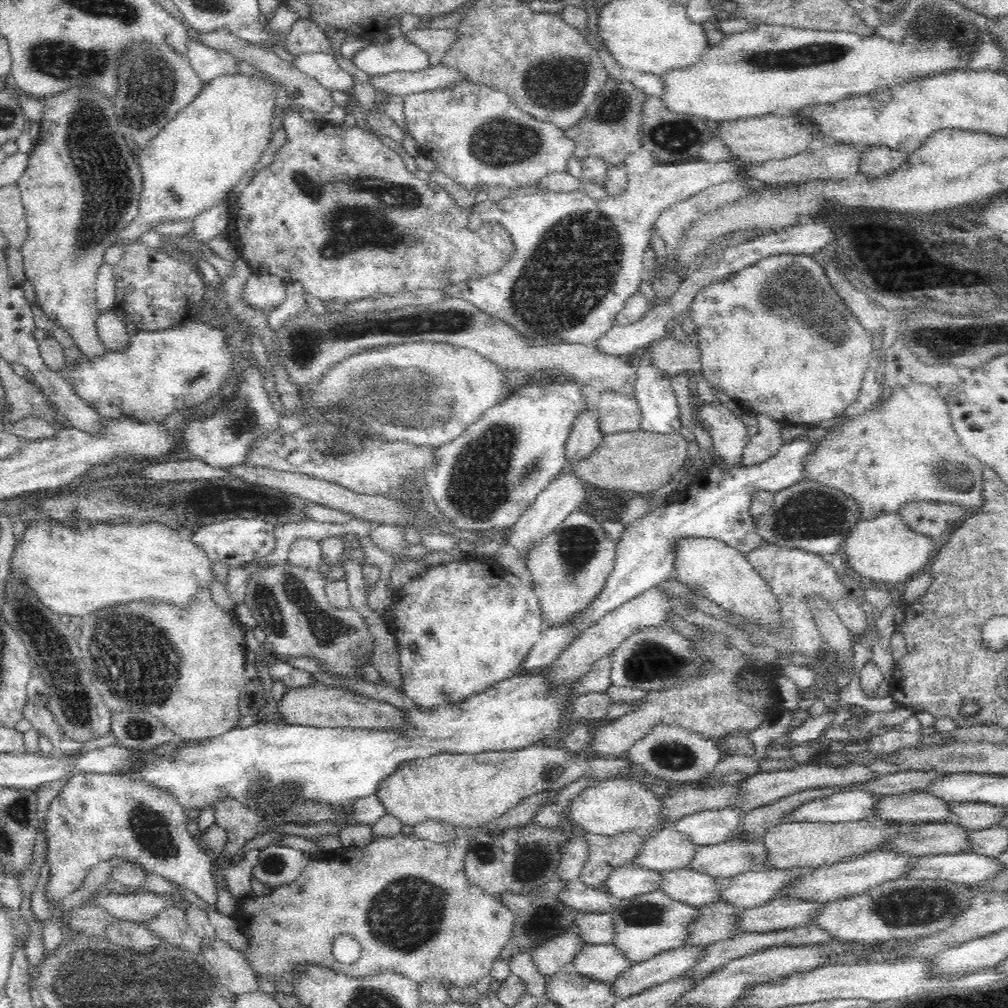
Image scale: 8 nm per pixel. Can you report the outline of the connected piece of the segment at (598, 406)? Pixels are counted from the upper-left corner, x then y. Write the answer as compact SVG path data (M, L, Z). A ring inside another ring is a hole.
M604 391L600 393L600 399L595 404L596 419L598 419L598 427L603 436L615 432L635 431L641 428L641 412L637 398L632 395L620 395L612 391Z

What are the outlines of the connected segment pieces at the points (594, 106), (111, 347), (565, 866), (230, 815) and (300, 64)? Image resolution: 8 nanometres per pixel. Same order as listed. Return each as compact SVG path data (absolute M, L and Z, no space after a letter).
M626 75L621 81L609 78L604 84L604 87L600 88L600 92L598 92L598 96L594 98L594 102L592 102L586 112L584 112L582 119L576 122L576 124L566 132L576 141L576 152L574 152L573 156L582 159L586 157L598 157L604 160L604 162L607 162L609 166L624 167L628 155L642 150L644 146L642 145L640 127L643 123L643 108L647 98L648 95L631 82L631 75Z
M114 310L100 313L97 329L100 340L110 352L121 353L131 343L132 336L127 331L127 326Z
M576 833L563 848L561 863L554 877L567 882L578 881L584 865L588 862L590 845L587 836Z
M224 801L215 806L215 823L226 830L228 835L225 855L238 854L242 847L255 836L272 830L274 822L262 814L242 807L236 801Z
M326 52L299 54L291 62L294 67L331 91L340 90L349 93L355 84L353 77L339 67L334 54Z

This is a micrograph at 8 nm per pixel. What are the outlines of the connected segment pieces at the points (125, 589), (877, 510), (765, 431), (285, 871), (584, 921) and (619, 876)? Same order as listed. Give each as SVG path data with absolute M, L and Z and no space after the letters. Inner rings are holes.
M40 520L32 528L27 528L24 540L16 548L11 568L14 569L14 573L18 573L17 581L29 586L44 606L60 615L69 614L83 618L100 608L126 604L132 600L144 600L154 605L168 603L189 609L200 589L210 591L212 585L218 583L213 562L185 534L175 532L162 524L100 524L82 533L56 522Z
M910 383L903 389L896 389L891 396L884 396L884 399L885 401L879 409L874 404L870 411L854 417L850 421L844 421L843 424L834 427L833 433L830 433L824 440L817 442L819 447L807 460L803 478L832 488L838 488L838 490L844 492L844 495L852 497L860 505L862 520L879 518L884 514L900 512L904 505L908 504L908 502L916 502L916 500L922 500L923 502L946 502L974 509L982 508L982 505L986 502L984 501L983 462L972 456L960 442L960 437L956 434L952 424L949 406L944 404L940 394L936 390L932 390L930 386L926 386L926 384Z
M764 412L757 413L759 421L759 434L750 438L748 448L743 454L741 464L751 467L778 454L780 447L784 444L781 434L784 424L774 420Z
M272 844L259 850L258 862L252 874L268 887L286 885L304 872L309 861L308 855L302 850Z
M584 913L576 917L575 924L576 931L588 945L609 945L615 941L617 930L610 913Z
M632 862L614 871L605 882L604 888L621 901L661 890L662 879L663 871L649 870Z

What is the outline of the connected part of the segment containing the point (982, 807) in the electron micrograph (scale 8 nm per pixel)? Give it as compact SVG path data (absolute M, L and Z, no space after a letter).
M987 802L953 803L951 811L957 816L957 822L970 830L984 830L998 826L1007 815L1007 807Z

